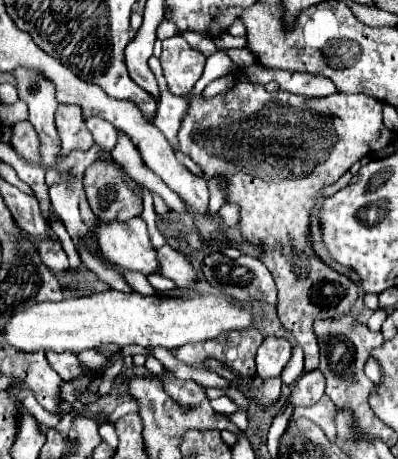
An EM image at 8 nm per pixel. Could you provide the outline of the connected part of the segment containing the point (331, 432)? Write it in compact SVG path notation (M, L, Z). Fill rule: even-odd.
M326 395L314 407L296 407L296 411L294 411L296 417L308 417L314 423L318 423L330 441L336 441L334 413L336 413L336 407L330 401L330 397L326 397Z

